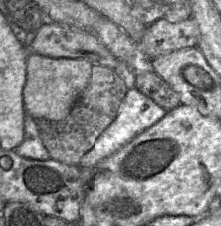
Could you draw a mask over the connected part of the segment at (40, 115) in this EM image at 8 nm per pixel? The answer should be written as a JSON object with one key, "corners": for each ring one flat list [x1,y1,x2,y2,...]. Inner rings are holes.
{"corners":[[28,54,26,82,23,88,23,104,26,113,35,120,64,120,89,83,93,66,93,63,84,58,53,58]]}

